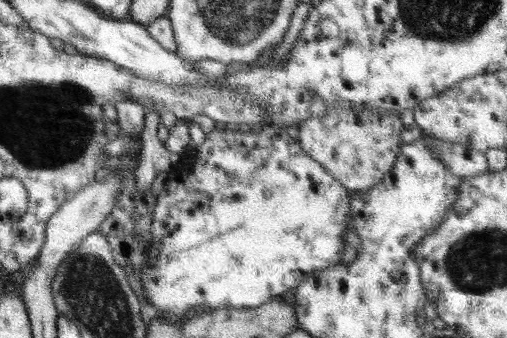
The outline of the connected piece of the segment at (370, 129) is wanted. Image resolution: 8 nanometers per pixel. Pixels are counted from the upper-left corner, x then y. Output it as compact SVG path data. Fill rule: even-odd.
M340 107L326 109L326 117L308 117L298 126L298 144L304 153L317 161L333 179L352 192L366 191L378 185L392 169L402 141L400 133L405 129L400 116L388 112L382 117L362 115L360 111L346 111Z

